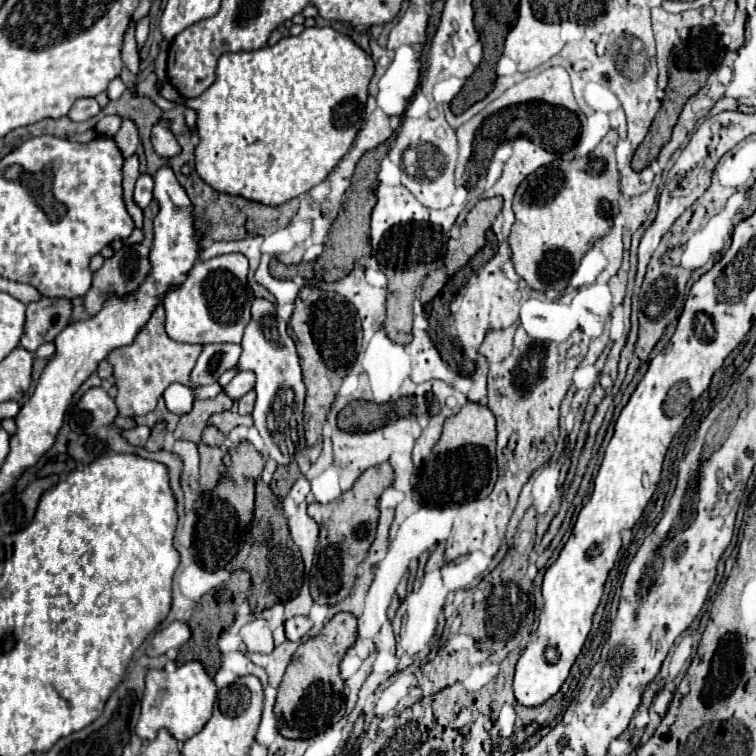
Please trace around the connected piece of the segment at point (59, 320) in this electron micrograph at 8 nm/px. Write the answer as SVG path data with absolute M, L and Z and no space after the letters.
M40 297L26 307L26 327L20 345L28 351L36 351L42 343L54 341L54 337L72 321L72 299Z

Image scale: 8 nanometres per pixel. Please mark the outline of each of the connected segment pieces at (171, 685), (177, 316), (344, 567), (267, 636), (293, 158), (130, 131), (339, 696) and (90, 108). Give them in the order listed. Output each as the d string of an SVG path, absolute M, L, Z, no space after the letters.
M198 661L184 663L174 673L166 673L164 669L150 669L146 673L146 691L144 691L144 697L142 697L142 715L140 715L140 721L136 725L136 735L144 741L150 741L150 739L156 737L158 729L164 727L178 741L186 741L186 739L194 737L208 723L214 703L216 703L216 685L214 685L212 677L204 671L202 663L198 663Z
M240 253L198 261L188 279L164 297L166 333L180 343L240 343L244 327L250 323L252 291L246 283L248 259Z
M380 463L378 467L370 467L368 471L364 471L350 491L342 493L336 501L330 503L330 519L322 519L320 543L310 573L310 591L316 603L336 605L352 593L358 565L366 559L376 535L378 499L382 491L388 489L392 483L394 469L390 467L390 463Z
M254 619L248 625L244 625L240 629L240 637L248 651L256 651L256 653L272 653L274 651L272 631L270 631L266 619Z
M310 27L296 37L284 37L272 47L248 53L224 53L218 59L212 87L200 97L186 101L198 113L198 175L216 191L242 195L264 205L282 205L312 189L328 177L356 139L366 119L366 97L372 75L372 57L350 35L332 27Z
M124 119L120 131L114 137L114 141L118 143L118 147L124 153L124 157L130 157L138 149L138 145L140 145L140 137L138 137L136 123L132 119Z
M338 613L332 621L324 625L320 635L302 643L278 687L274 713L280 719L280 733L290 739L314 737L320 731L326 731L334 717L344 715L344 681L340 677L340 661L346 651L354 645L358 635L358 619L352 613Z
M78 99L78 101L72 105L68 117L74 119L74 121L86 121L86 119L90 119L90 117L96 117L98 113L100 113L100 107L98 107L96 99Z

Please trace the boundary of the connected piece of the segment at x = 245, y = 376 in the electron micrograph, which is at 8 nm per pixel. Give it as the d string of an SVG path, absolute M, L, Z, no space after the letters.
M242 371L224 387L224 391L228 397L238 401L242 395L246 395L250 389L254 389L254 379L256 379L256 375L252 371Z

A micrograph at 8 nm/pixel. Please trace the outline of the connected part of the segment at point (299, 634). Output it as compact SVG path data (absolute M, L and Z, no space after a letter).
M292 617L292 619L288 619L286 621L286 639L288 641L300 641L308 631L310 631L310 627L312 627L312 623L310 623L310 619L308 617Z

